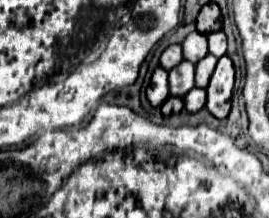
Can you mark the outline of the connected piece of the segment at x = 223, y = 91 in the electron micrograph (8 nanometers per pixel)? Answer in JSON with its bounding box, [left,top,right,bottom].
[207,55,235,119]

